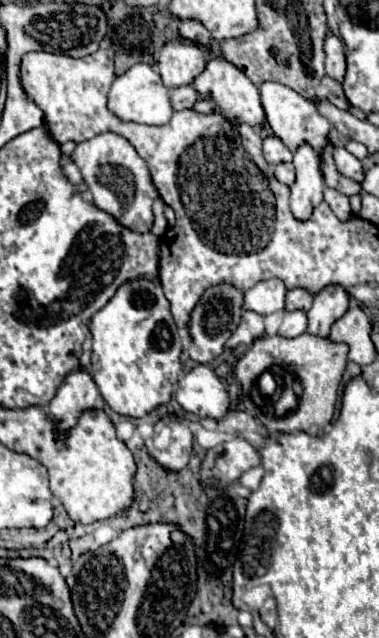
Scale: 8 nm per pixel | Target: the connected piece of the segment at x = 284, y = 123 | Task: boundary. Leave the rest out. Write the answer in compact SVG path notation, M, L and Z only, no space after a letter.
M267 81L261 85L261 103L263 103L263 109L267 113L267 123L271 125L271 129L275 131L275 135L283 141L283 145L295 153L295 147L299 147L299 143L307 143L311 145L317 155L319 151L323 151L323 147L327 147L329 143L329 121L325 117L321 117L315 109L315 105L307 99L303 99L299 93L295 93L293 89L281 85L281 83L273 83L273 81Z

